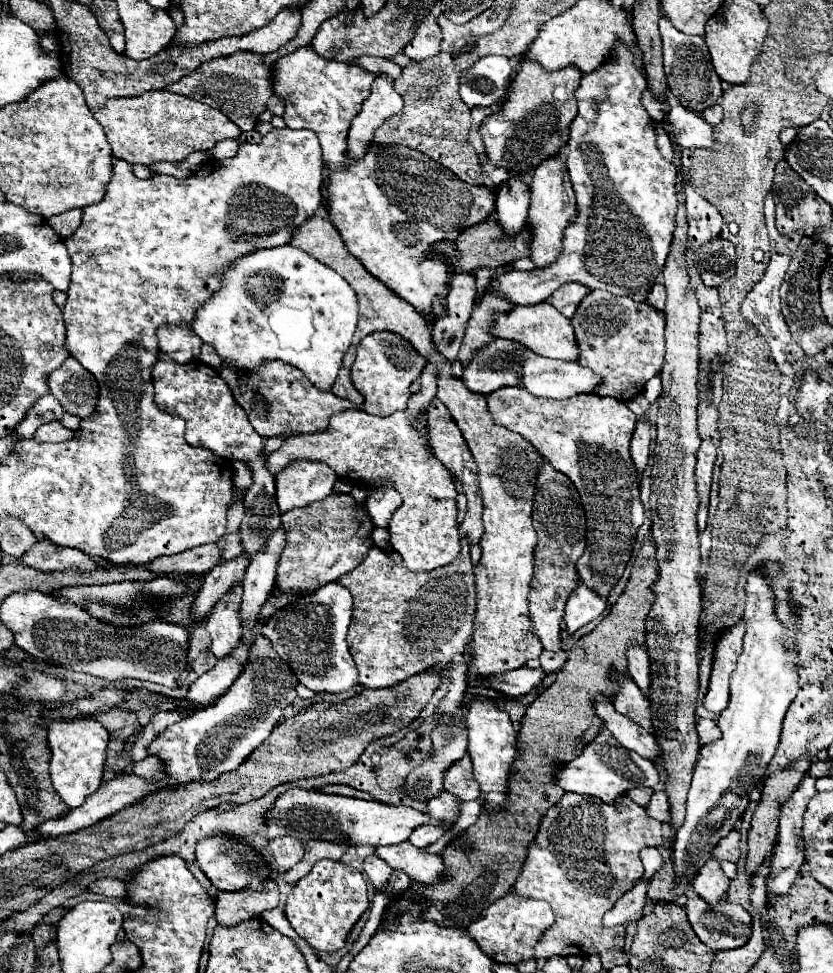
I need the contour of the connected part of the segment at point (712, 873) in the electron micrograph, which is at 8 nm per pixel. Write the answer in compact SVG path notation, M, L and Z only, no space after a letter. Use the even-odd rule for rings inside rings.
M709 858L705 866L697 872L697 878L693 880L693 890L709 904L715 904L723 898L723 894L729 888L729 878L723 874L719 862L715 858Z

